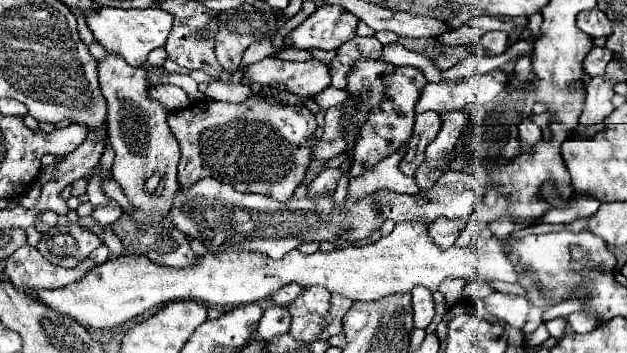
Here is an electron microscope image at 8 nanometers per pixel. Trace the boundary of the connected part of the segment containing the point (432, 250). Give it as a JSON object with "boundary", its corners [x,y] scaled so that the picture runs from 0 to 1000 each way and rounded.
{"boundary":[[[641,629],[632,635],[632,646],[616,669],[606,674],[603,686],[584,691],[584,697],[555,697],[545,708],[530,708],[530,714],[501,714],[501,720],[482,720],[475,708],[466,708],[463,720],[456,720],[447,737],[434,737],[424,720],[411,720],[411,714],[389,714],[389,708],[367,708],[367,714],[351,714],[351,720],[335,720],[329,714],[319,731],[319,748],[313,754],[293,754],[293,759],[271,759],[271,754],[255,754],[239,742],[233,725],[226,720],[214,720],[214,725],[188,725],[179,731],[159,754],[150,754],[144,771],[137,771],[137,782],[131,782],[128,793],[93,816],[93,822],[57,822],[57,844],[73,861],[77,873],[112,895],[115,907],[121,907],[131,924],[144,924],[144,929],[182,929],[201,907],[217,901],[220,890],[226,890],[230,878],[239,878],[249,861],[262,861],[262,856],[274,856],[274,850],[313,850],[313,856],[329,856],[338,867],[383,867],[383,861],[399,861],[418,844],[434,839],[450,805],[459,799],[475,799],[478,810],[517,810],[526,827],[539,827],[552,844],[561,850],[606,850],[612,839],[625,839],[625,833],[654,833],[660,810],[676,810],[686,827],[695,827],[699,810],[715,793],[715,788],[737,788],[740,799],[753,799],[759,788],[769,788],[775,799],[826,799],[826,776],[833,771],[829,748],[817,742],[810,725],[810,691],[804,691],[794,674],[781,674],[775,686],[769,686],[766,697],[721,697],[715,708],[702,708],[683,669],[683,646],[676,635],[654,635],[654,629]]]}

